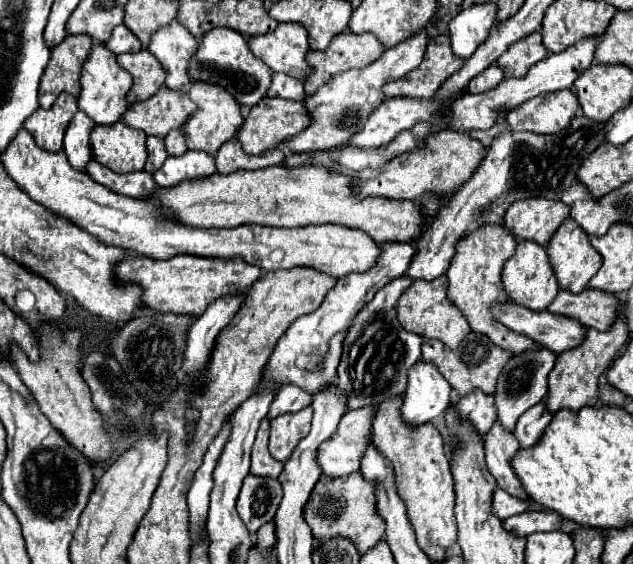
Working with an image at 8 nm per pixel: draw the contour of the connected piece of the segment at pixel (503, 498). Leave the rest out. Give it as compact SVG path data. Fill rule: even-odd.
M495 488L493 490L493 498L491 498L491 508L503 520L503 518L509 518L509 516L515 516L515 514L525 512L529 508L529 502L523 502L519 498L513 498L505 490Z

